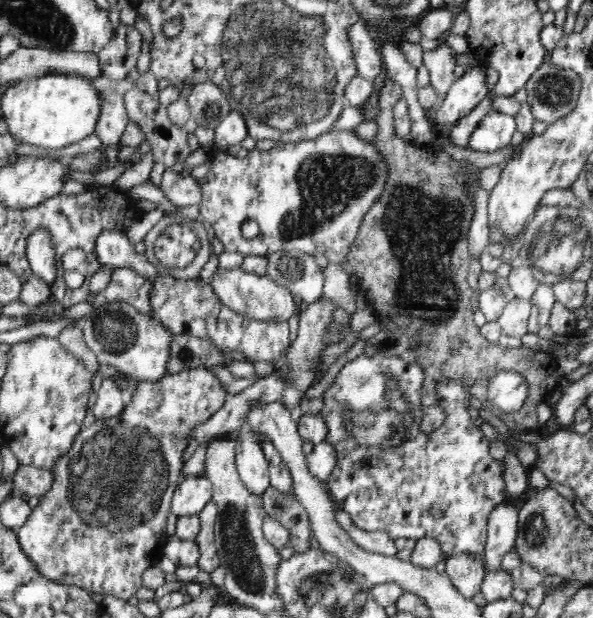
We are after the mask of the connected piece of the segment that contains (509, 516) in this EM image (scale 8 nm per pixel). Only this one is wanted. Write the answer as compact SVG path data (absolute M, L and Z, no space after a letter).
M511 503L497 506L491 515L483 554L485 574L501 569L501 559L514 549L519 528L518 509Z

